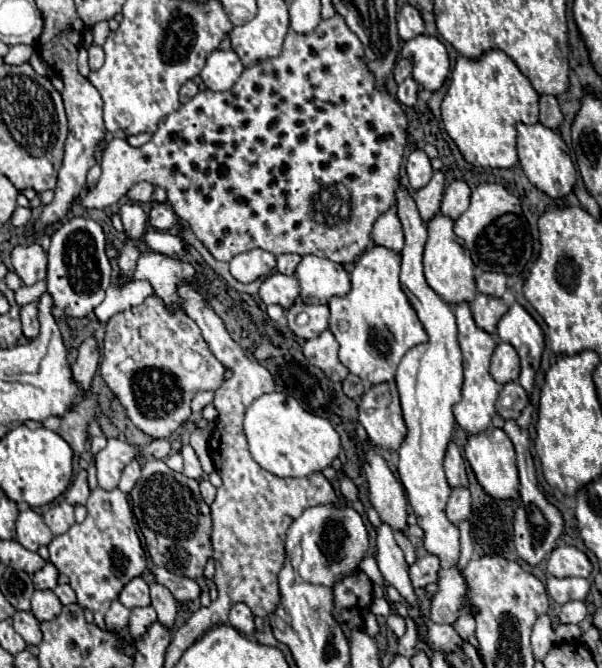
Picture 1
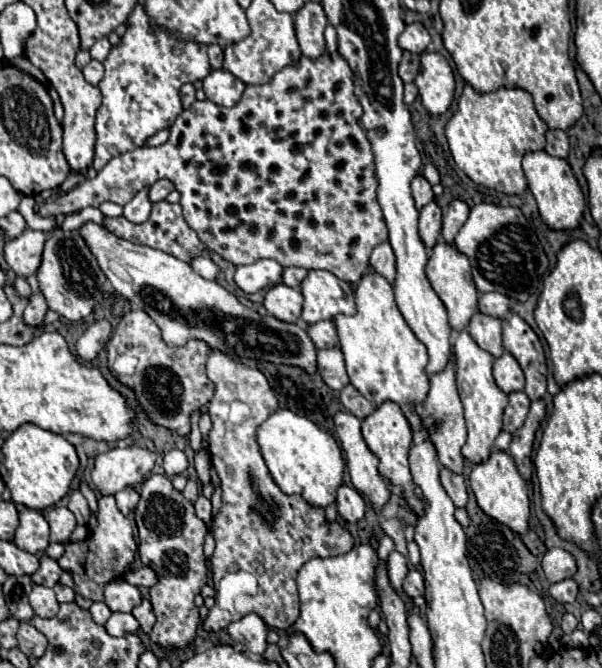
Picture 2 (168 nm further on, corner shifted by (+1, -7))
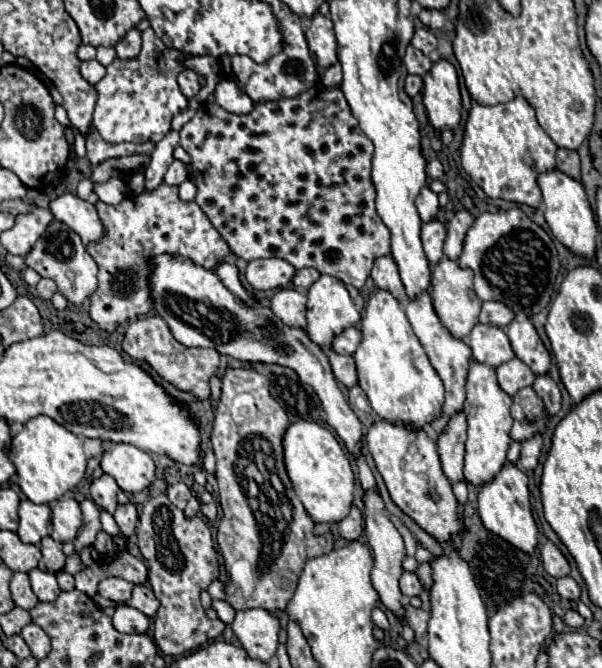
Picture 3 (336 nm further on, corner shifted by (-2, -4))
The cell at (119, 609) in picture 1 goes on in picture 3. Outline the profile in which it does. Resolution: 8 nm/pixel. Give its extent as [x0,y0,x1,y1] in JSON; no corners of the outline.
[113,606,151,634]

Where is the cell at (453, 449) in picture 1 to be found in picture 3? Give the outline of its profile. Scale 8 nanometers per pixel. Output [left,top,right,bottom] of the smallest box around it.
[405,290,471,434]

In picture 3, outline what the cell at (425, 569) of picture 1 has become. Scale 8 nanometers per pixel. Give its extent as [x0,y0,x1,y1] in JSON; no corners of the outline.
[399,572,423,596]

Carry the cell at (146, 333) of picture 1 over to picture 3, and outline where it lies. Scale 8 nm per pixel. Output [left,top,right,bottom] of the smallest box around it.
[123,316,219,400]

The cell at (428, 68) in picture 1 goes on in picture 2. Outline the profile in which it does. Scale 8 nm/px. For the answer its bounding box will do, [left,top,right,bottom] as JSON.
[414,51,454,115]

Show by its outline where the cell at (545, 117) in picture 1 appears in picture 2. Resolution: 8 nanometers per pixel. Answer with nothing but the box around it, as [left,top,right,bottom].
[544,129,568,159]

